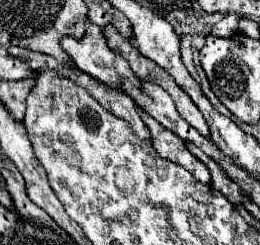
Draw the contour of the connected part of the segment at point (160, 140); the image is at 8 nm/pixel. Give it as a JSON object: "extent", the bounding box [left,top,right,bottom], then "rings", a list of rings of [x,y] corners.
{"extent":[139,108,211,186],"rings":[[[139,108],[139,116],[141,116],[141,120],[145,122],[145,126],[149,128],[149,132],[151,132],[151,144],[153,144],[153,148],[157,150],[157,154],[159,154],[161,158],[171,160],[171,162],[183,166],[183,168],[189,170],[199,182],[203,182],[203,184],[207,184],[207,186],[211,184],[211,176],[209,176],[209,172],[207,172],[207,166],[201,164],[191,152],[187,152],[187,146],[185,146],[183,140],[179,140],[179,136],[171,134],[169,130],[165,130],[155,118],[151,118],[151,116],[149,116],[147,112],[143,112],[141,108]]]}

